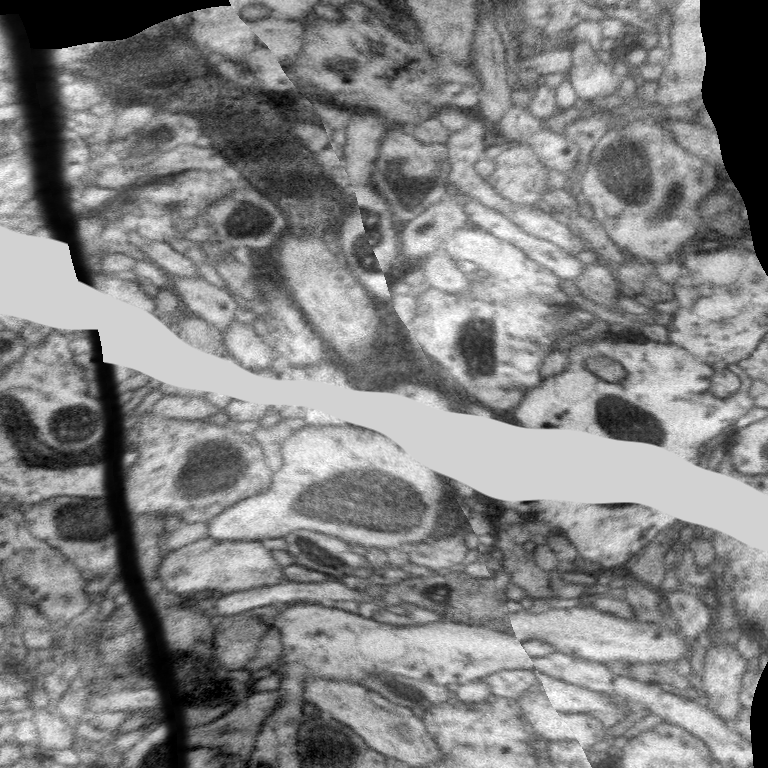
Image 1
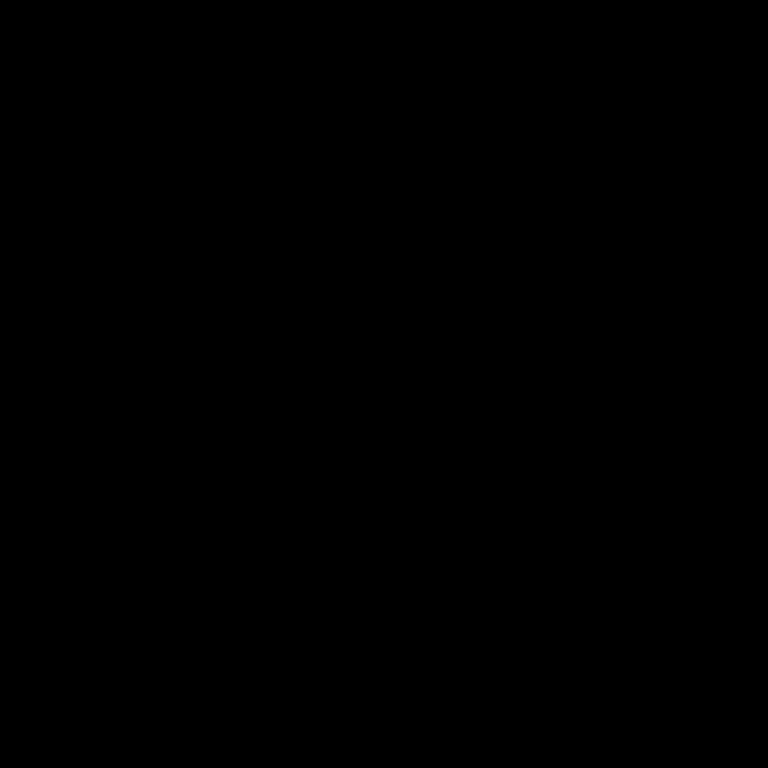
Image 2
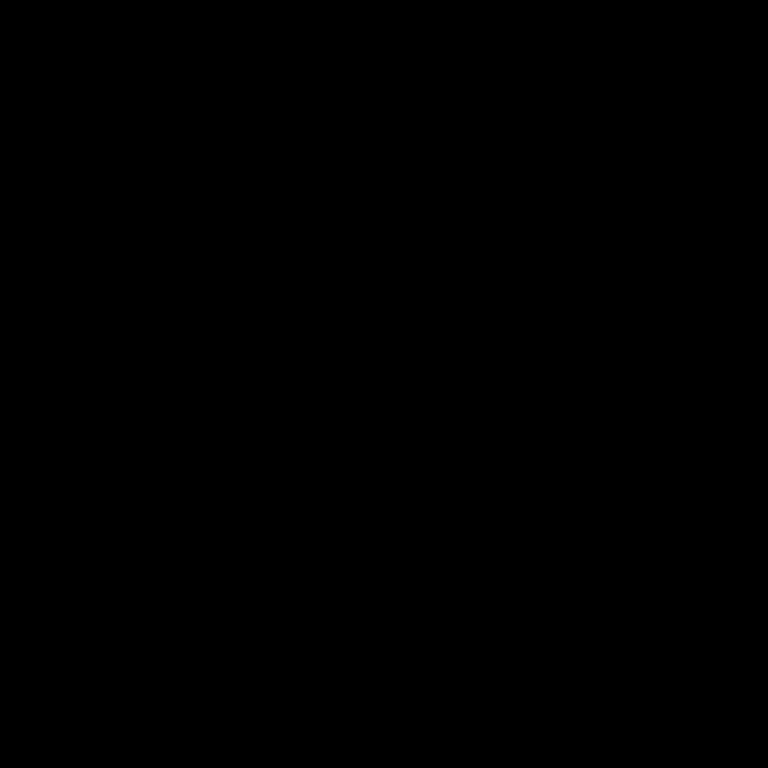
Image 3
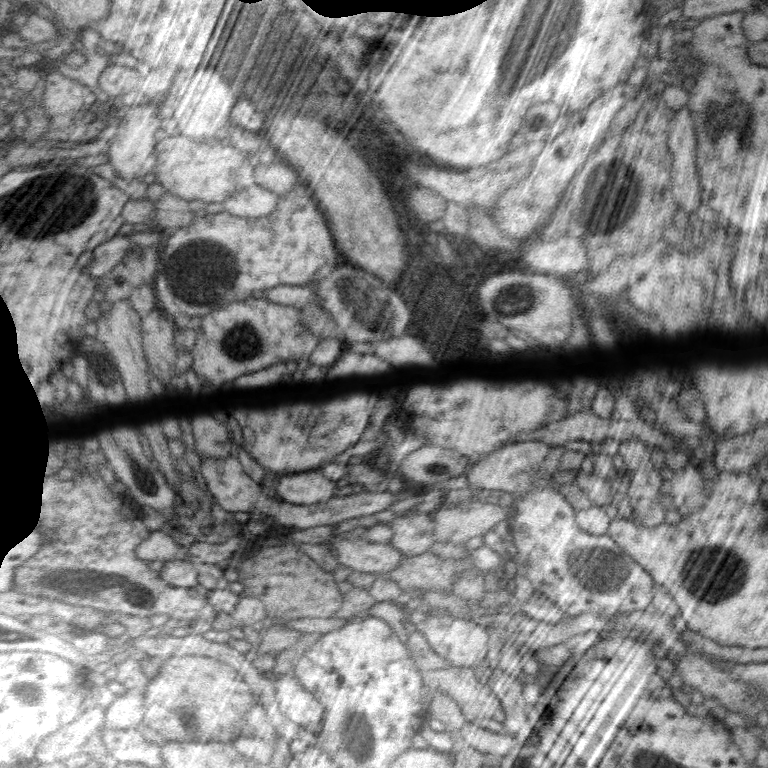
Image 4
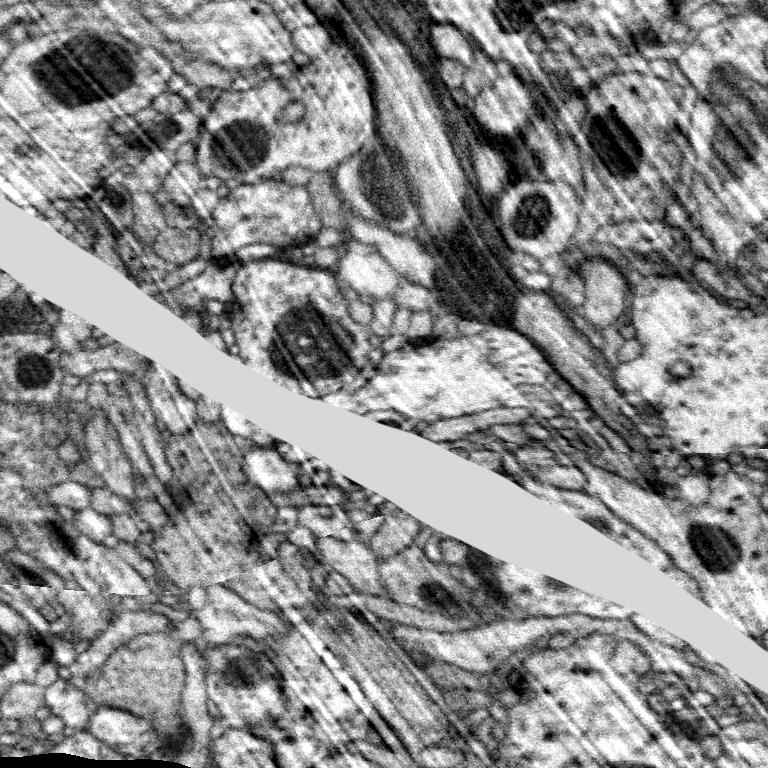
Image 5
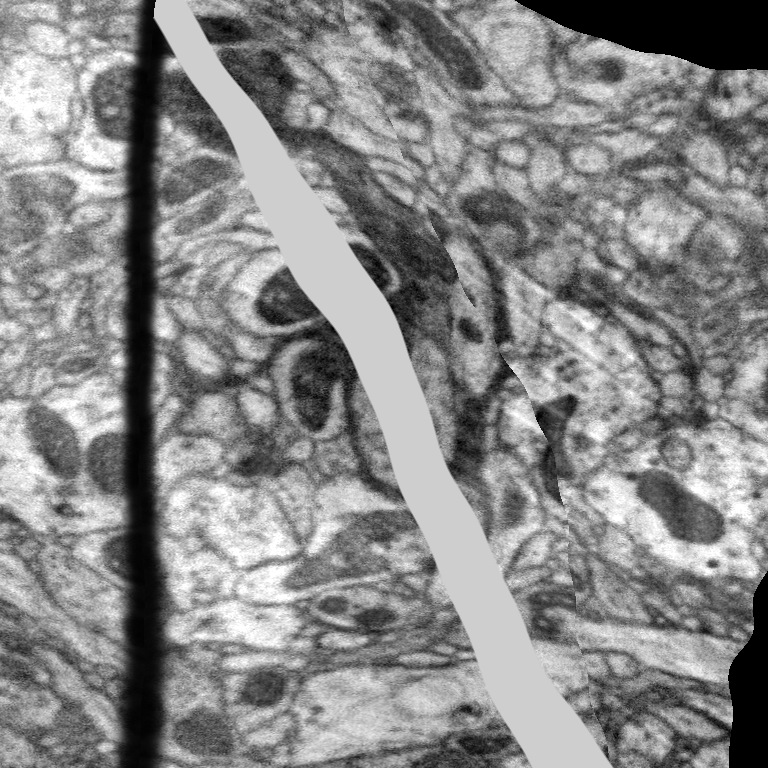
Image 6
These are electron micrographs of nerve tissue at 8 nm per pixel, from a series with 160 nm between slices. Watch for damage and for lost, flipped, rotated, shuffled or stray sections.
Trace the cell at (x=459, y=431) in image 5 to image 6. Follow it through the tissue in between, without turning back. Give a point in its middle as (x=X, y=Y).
(x=535, y=553)

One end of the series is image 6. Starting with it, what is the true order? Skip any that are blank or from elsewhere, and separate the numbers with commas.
6, 1, 5, 4

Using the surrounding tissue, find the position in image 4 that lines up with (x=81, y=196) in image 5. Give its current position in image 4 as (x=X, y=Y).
(x=61, y=352)

